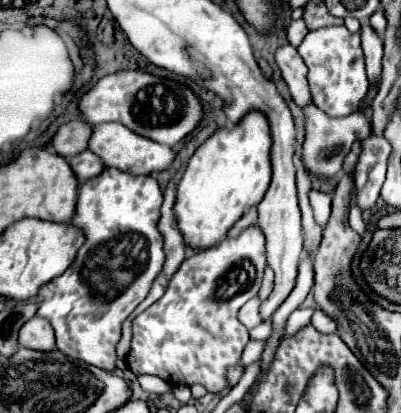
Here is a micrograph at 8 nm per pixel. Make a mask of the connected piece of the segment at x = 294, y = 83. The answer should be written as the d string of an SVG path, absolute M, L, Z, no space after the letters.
M289 43L279 47L277 53L275 53L275 61L281 69L285 83L289 85L289 91L291 91L295 105L299 109L305 109L307 105L311 105L313 99L311 99L311 91L309 91L309 85L307 85L307 65L299 57L297 49L291 47Z

